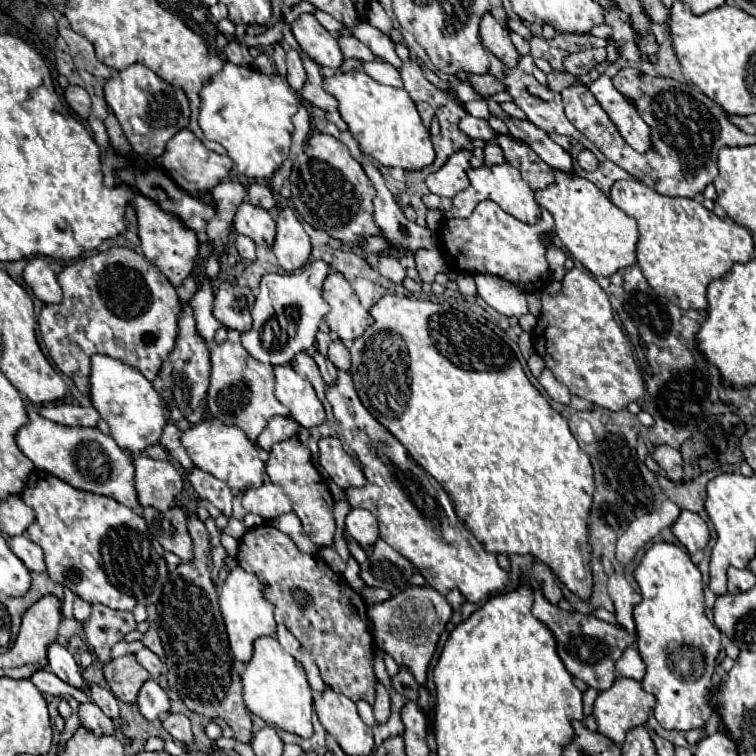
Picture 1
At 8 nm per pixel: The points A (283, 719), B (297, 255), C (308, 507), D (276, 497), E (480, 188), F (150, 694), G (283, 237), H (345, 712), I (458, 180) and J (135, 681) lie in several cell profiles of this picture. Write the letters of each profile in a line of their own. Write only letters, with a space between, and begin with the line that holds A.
A
B G
C
D
E
F
H
I
J

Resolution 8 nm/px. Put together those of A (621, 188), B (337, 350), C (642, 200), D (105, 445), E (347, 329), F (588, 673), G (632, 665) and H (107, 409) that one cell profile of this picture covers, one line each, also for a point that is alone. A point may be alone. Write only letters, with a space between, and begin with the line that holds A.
A C
B
D
E
F
G
H

